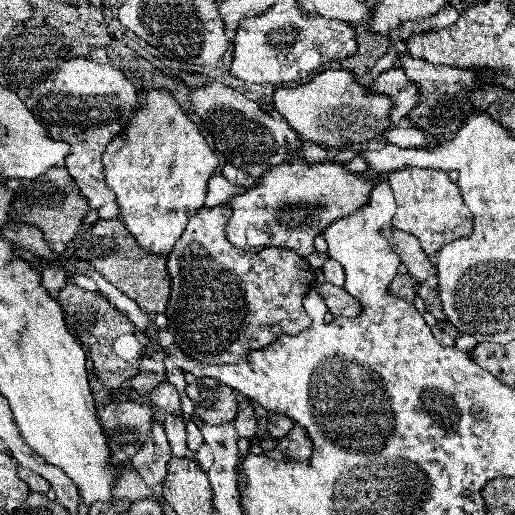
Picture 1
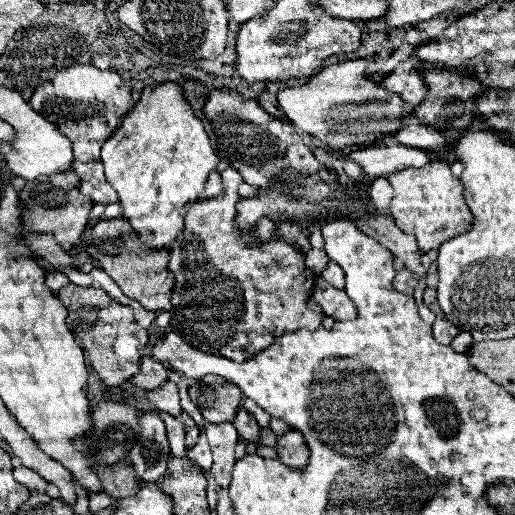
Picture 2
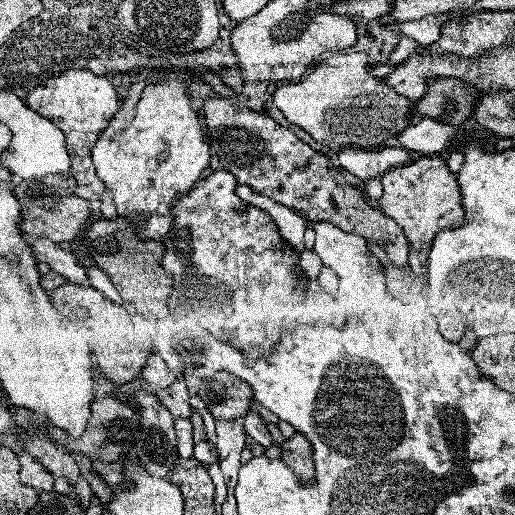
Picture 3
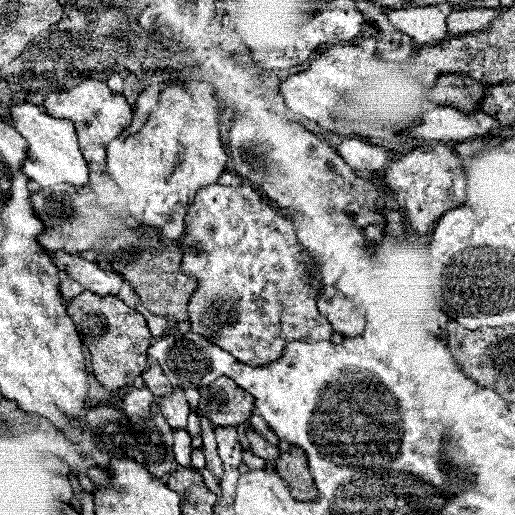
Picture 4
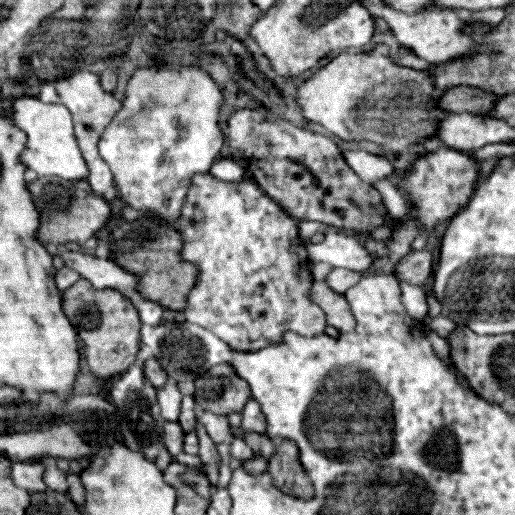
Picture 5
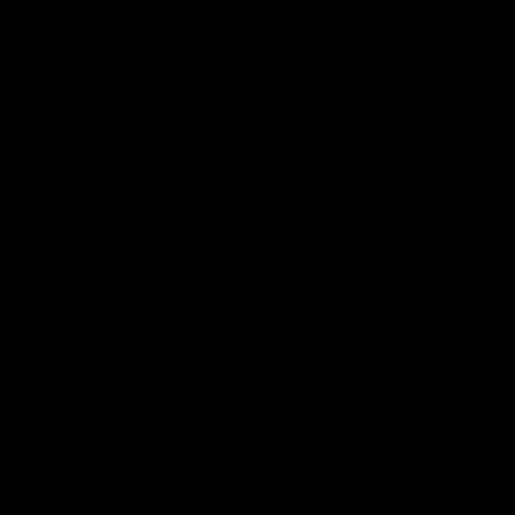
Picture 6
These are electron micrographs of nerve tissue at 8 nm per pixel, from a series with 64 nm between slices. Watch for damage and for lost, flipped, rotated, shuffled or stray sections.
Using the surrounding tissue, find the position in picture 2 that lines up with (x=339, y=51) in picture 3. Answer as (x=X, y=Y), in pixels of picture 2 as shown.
(x=347, y=51)

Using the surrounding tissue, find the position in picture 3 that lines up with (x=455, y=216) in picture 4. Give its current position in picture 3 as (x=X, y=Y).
(x=453, y=225)

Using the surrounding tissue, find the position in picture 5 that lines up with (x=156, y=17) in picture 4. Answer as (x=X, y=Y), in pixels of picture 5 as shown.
(x=146, y=11)

